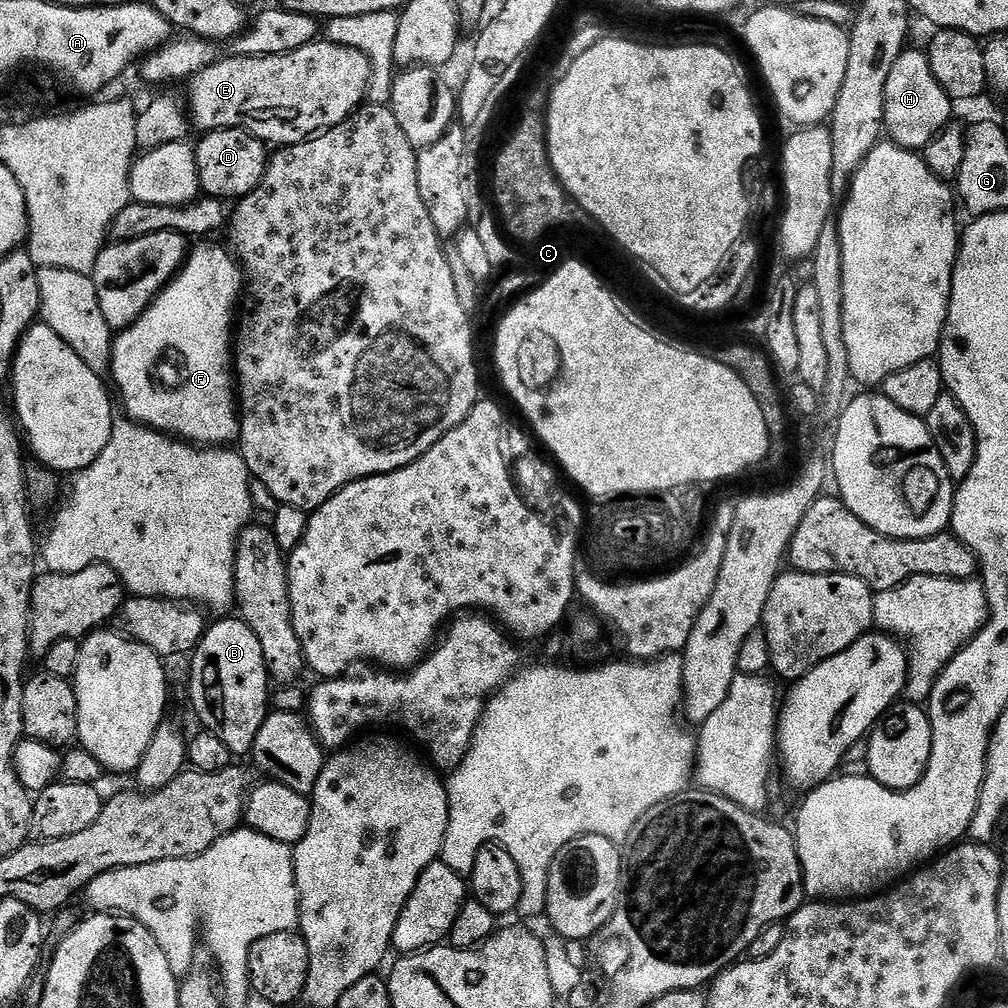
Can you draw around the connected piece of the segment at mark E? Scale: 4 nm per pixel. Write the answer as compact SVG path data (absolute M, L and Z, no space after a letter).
M327 38L317 39L315 44L302 46L302 50L287 52L281 56L230 56L225 55L215 64L206 66L197 76L191 77L192 93L187 107L190 120L200 127L201 133L216 132L220 128L241 128L257 136L268 146L291 146L338 126L365 103L368 85L372 82L372 63L362 50L332 44Z

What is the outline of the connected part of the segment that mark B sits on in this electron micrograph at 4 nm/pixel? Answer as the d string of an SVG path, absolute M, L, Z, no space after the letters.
M220 618L217 624L207 625L204 637L191 653L192 660L192 708L203 727L216 733L233 754L251 753L254 738L262 730L270 711L268 684L270 677L266 658L258 634L239 618Z

